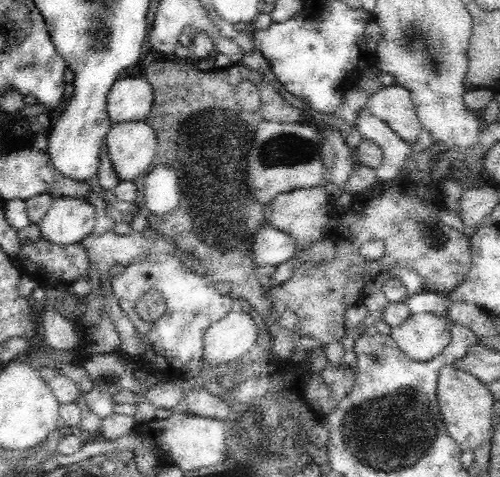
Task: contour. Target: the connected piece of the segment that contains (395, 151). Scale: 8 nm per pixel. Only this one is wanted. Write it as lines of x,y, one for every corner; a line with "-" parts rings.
364,107
358,113
355,124
363,139
376,143
382,149
383,164
375,169
378,181
398,178
410,155
411,143
402,140
388,124
370,115

